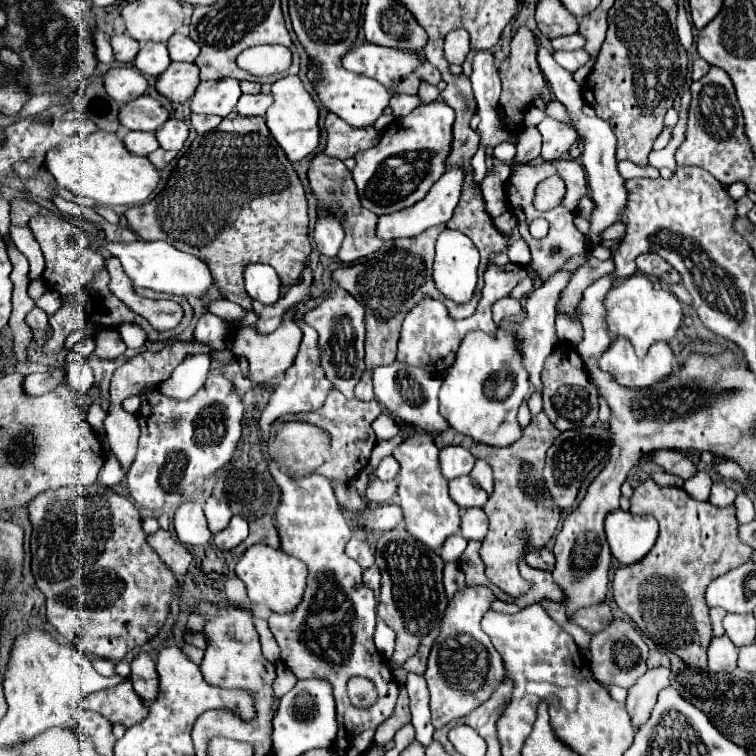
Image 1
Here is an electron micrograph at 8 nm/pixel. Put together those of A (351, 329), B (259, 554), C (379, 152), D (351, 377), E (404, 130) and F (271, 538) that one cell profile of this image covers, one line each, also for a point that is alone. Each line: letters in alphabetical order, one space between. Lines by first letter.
A D
B
C E
F

